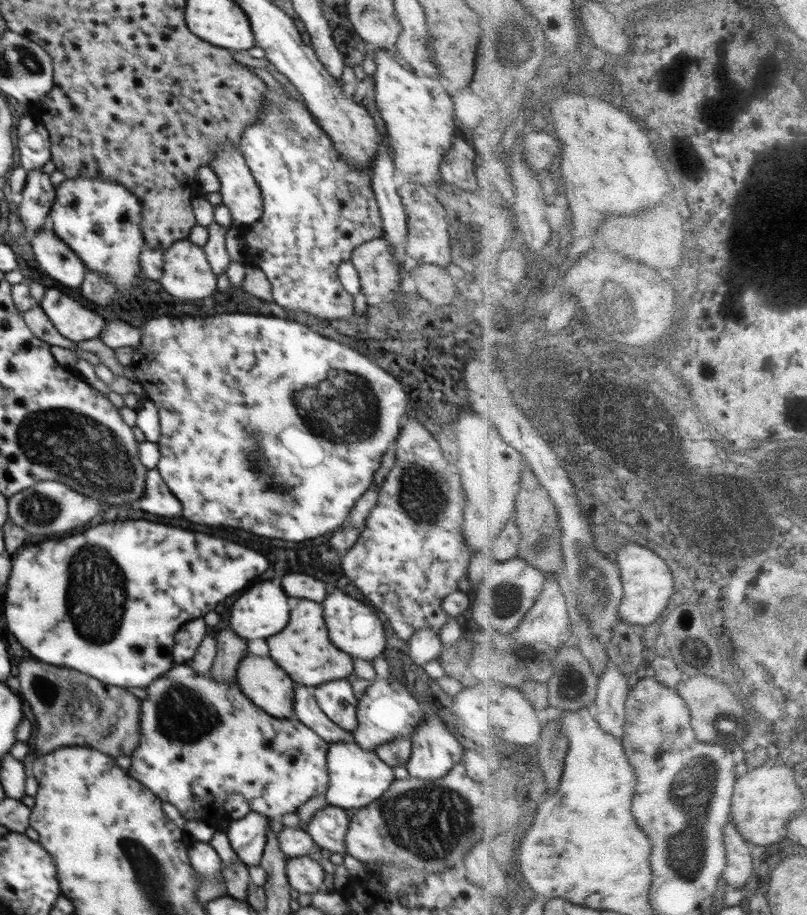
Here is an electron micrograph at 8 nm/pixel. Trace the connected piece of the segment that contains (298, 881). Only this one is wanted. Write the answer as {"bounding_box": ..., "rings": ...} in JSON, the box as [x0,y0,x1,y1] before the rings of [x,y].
{"bounding_box":[285,855,325,895],"rings":[[[311,855],[288,857],[285,870],[288,884],[299,893],[310,895],[323,887],[325,871]]]}

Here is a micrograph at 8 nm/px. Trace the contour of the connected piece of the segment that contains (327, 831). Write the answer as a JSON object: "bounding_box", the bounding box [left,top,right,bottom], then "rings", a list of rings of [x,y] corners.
{"bounding_box":[307,805,350,857],"rings":[[[328,805],[310,819],[307,832],[319,848],[344,857],[347,854],[344,837],[346,837],[348,825],[350,820],[346,816],[345,809]]]}

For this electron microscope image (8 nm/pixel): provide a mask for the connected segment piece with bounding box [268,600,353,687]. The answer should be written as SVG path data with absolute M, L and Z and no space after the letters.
M300 600L298 606L290 614L288 626L268 638L270 656L278 666L282 666L288 676L304 686L318 686L331 680L344 679L353 672L353 662L349 654L344 654L336 646L332 646L328 638L328 630L322 616L322 606L312 600Z

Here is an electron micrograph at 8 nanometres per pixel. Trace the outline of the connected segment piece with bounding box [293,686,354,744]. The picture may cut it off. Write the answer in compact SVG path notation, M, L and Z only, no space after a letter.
M295 686L294 719L314 730L327 743L354 742L353 733L340 728L331 721L318 706L316 699L306 691L306 687Z

